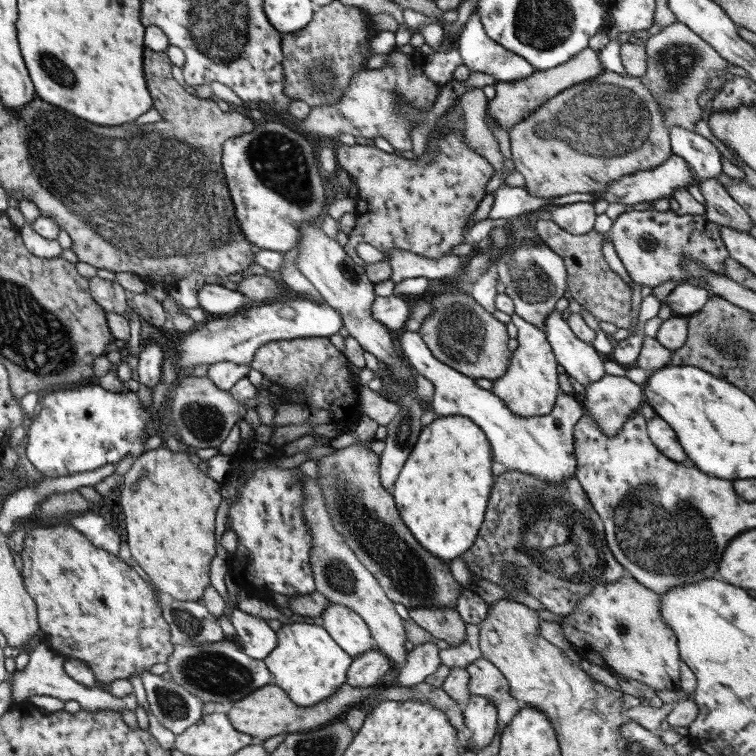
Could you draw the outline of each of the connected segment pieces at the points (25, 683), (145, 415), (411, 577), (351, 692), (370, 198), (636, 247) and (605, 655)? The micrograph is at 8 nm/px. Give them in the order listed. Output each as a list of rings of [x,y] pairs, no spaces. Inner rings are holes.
[[[39,642],[39,646],[35,646],[29,652],[27,668],[23,672],[9,674],[9,678],[13,682],[13,700],[15,702],[27,702],[29,696],[53,696],[53,698],[63,700],[65,704],[67,702],[77,702],[81,706],[81,710],[85,710],[85,712],[117,712],[119,716],[123,716],[125,712],[135,712],[137,710],[133,694],[113,696],[111,692],[105,692],[97,686],[83,686],[83,684],[75,682],[71,676],[67,676],[65,668],[63,668],[63,662],[65,662],[65,656],[61,656],[49,644]]]
[[[99,384],[79,386],[75,390],[57,390],[47,394],[41,402],[39,414],[27,418],[25,454],[27,460],[41,472],[43,478],[69,476],[73,472],[85,472],[99,468],[107,462],[117,462],[125,454],[139,458],[141,446],[147,436],[155,434],[157,422],[149,420],[149,412],[143,412],[135,392],[115,394],[103,390]]]
[[[369,442],[347,446],[337,450],[335,456],[323,456],[317,462],[321,474],[319,490],[333,530],[343,536],[357,562],[377,578],[391,602],[403,604],[407,610],[455,608],[463,588],[449,570],[451,562],[433,558],[403,526],[391,494],[387,494],[379,482],[381,460],[367,446]]]
[[[419,682],[417,686],[413,688],[405,688],[405,686],[387,686],[387,688],[377,688],[377,686],[371,686],[371,688],[351,688],[349,684],[343,684],[339,688],[339,692],[335,692],[333,696],[329,696],[325,702],[319,702],[317,706],[309,706],[309,708],[301,708],[297,704],[293,704],[287,696],[287,692],[283,692],[279,686],[261,686],[257,688],[255,692],[251,692],[249,696],[241,698],[241,700],[235,700],[235,702],[229,702],[231,708],[225,712],[227,718],[229,718],[229,724],[241,732],[241,734],[249,734],[255,742],[265,742],[267,738],[273,738],[277,734],[293,734],[293,732],[301,732],[301,730],[311,730],[311,728],[319,728],[321,724],[329,724],[331,720],[339,718],[339,714],[345,714],[345,710],[349,706],[359,706],[361,702],[365,702],[367,698],[375,698],[379,696],[383,702],[419,702],[419,704],[431,704],[433,708],[441,710],[447,718],[449,718],[449,724],[455,728],[455,730],[463,730],[465,732],[465,718],[463,718],[463,710],[461,706],[457,706],[441,688],[429,684],[429,682]]]
[[[451,124],[451,130],[437,138],[437,154],[433,160],[429,160],[425,154],[421,158],[411,158],[407,154],[387,156],[377,148],[363,148],[361,144],[337,144],[333,150],[339,170],[351,174],[357,184],[355,228],[347,234],[347,244],[343,250],[355,264],[363,266],[373,284],[389,280],[393,270],[385,260],[363,264],[355,252],[355,246],[361,242],[371,244],[379,252],[401,248],[435,260],[439,260],[451,246],[463,244],[461,228],[467,216],[475,210],[475,204],[485,196],[483,186],[495,170],[485,166],[485,160],[473,158],[473,152],[461,144],[461,138],[463,124]]]
[[[631,210],[617,216],[607,232],[611,238],[615,252],[625,266],[629,278],[633,278],[639,286],[649,286],[651,290],[657,288],[665,280],[677,280],[679,284],[687,284],[687,274],[681,268],[683,256],[689,254],[701,260],[707,268],[723,274],[723,262],[729,256],[723,240],[719,238],[719,226],[709,222],[705,216],[675,216],[671,210],[657,212],[657,210]]]
[[[621,576],[613,584],[599,584],[591,588],[591,594],[577,602],[575,610],[561,620],[563,636],[573,644],[575,654],[589,662],[595,662],[609,672],[621,674],[625,678],[639,680],[653,690],[679,690],[679,646],[675,632],[669,630],[661,616],[661,596],[655,590],[641,586],[633,576]]]

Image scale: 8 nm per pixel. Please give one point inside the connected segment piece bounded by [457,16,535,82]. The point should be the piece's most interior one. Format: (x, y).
(479, 54)

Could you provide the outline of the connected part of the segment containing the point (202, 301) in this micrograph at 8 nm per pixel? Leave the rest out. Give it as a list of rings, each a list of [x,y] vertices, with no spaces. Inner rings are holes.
[[[207,284],[197,292],[197,300],[199,300],[199,308],[205,314],[209,314],[211,318],[219,318],[219,316],[233,316],[241,310],[247,310],[251,298],[241,296],[237,290],[233,292],[223,286]]]

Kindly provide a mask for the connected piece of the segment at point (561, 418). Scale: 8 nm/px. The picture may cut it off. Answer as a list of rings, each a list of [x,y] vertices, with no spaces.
[[[401,330],[399,336],[399,350],[403,356],[409,360],[409,364],[415,368],[419,376],[425,376],[431,380],[435,392],[431,402],[427,404],[427,410],[433,410],[437,418],[443,416],[465,416],[471,418],[481,432],[485,434],[489,448],[493,452],[493,460],[501,462],[509,472],[517,472],[523,476],[529,476],[533,482],[545,482],[547,486],[561,488],[565,486],[571,478],[575,478],[577,472],[577,458],[575,458],[575,448],[573,448],[573,426],[581,416],[585,416],[585,408],[579,404],[577,396],[571,394],[559,394],[557,404],[547,416],[537,416],[537,418],[519,418],[511,414],[509,408],[505,408],[503,400],[495,398],[495,394],[479,388],[473,378],[455,372],[447,364],[439,362],[419,332],[405,332]]]

